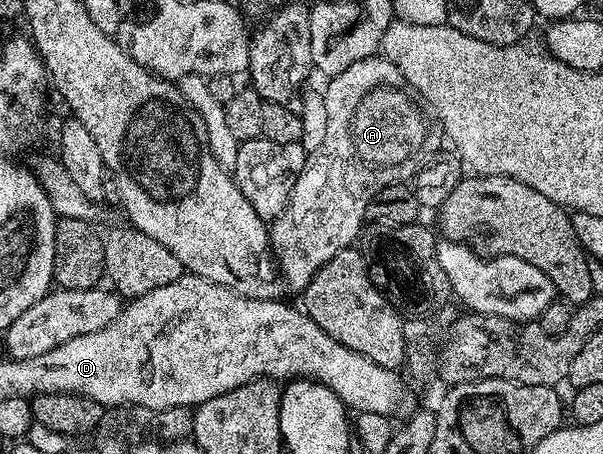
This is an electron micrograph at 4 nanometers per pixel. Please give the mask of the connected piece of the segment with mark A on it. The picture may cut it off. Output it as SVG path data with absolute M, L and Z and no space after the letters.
M374 57L364 59L363 61L355 61L355 65L343 69L343 73L332 76L326 83L329 84L323 87L323 94L325 96L325 104L327 105L327 134L325 134L323 142L320 143L319 149L315 149L306 158L303 173L299 173L299 181L295 181L295 189L291 189L291 197L287 201L287 209L283 209L283 213L279 218L272 220L269 227L269 241L273 258L279 264L279 271L283 276L284 286L288 290L290 287L291 290L297 291L297 293L304 292L305 286L311 281L311 277L315 277L315 273L319 273L319 269L323 269L323 265L327 265L327 261L331 261L331 257L335 257L335 253L354 246L358 242L356 239L357 234L361 231L361 222L366 222L369 205L377 198L382 189L394 185L408 184L413 176L425 164L430 163L434 155L442 150L441 143L443 144L441 123L437 120L433 108L410 85L407 77L403 77L403 73L399 73L399 69L395 69L395 65L389 59Z

